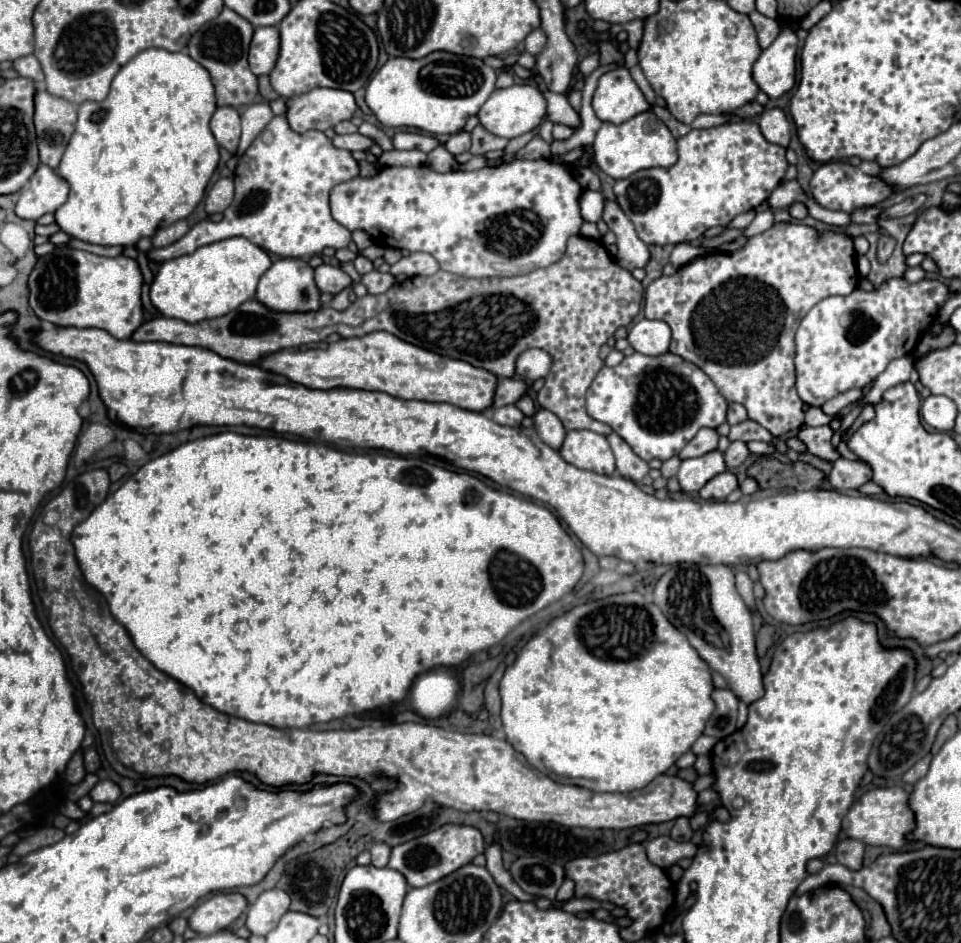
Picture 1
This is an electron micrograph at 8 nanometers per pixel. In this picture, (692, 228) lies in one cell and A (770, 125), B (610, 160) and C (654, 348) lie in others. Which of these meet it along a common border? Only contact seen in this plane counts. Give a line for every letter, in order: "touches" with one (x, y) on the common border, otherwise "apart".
A: touches (766, 138)
B: touches (654, 167)
C: apart

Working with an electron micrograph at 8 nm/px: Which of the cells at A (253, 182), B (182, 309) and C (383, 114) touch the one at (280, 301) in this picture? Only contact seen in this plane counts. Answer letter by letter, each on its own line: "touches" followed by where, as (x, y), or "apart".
A: touches (293, 257)
B: touches (259, 279)
C: apart

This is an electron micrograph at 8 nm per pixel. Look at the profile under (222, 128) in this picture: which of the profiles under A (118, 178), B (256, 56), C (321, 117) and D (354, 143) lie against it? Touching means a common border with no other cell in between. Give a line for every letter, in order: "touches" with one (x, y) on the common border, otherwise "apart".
A: touches (211, 131)
B: apart
C: apart
D: apart

